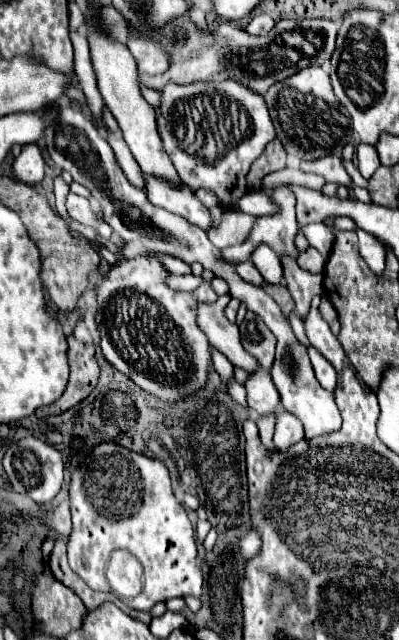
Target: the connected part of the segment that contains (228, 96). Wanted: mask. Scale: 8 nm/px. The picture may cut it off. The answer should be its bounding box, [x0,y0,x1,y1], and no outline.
[157,82,275,210]

